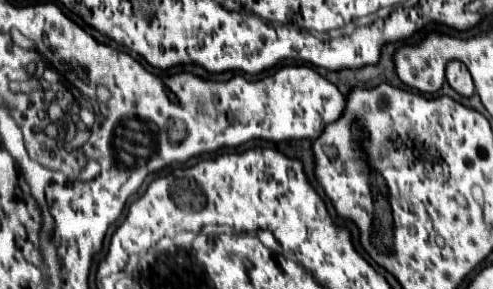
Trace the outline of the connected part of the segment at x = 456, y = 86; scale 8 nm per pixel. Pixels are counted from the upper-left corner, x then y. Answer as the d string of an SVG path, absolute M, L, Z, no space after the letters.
M453 60L453 62L447 64L447 82L457 94L461 94L465 98L471 98L473 92L475 92L471 74L469 74L467 66L463 62L459 62L459 60Z

